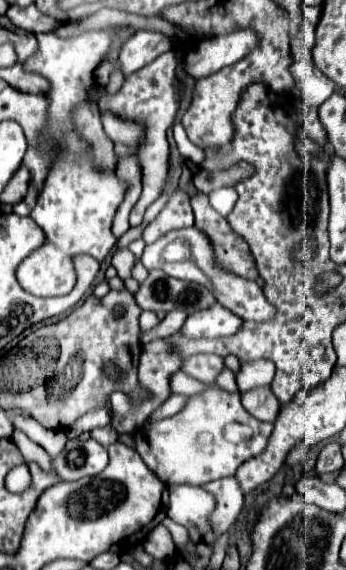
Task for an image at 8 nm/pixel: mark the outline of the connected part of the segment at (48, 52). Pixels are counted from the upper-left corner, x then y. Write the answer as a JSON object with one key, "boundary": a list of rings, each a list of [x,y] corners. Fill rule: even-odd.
{"boundary":[[[109,27],[101,31],[85,31],[67,39],[57,33],[39,33],[37,53],[23,63],[25,71],[39,73],[49,81],[49,91],[45,93],[49,105],[39,151],[55,151],[55,159],[47,169],[43,191],[31,211],[31,219],[45,233],[45,243],[17,269],[19,285],[39,297],[67,295],[75,287],[73,257],[91,255],[97,261],[103,261],[117,243],[117,237],[111,233],[111,225],[125,197],[127,181],[117,175],[115,167],[101,169],[93,163],[89,157],[91,145],[77,133],[73,111],[77,105],[85,103],[93,87],[97,87],[95,69],[115,45],[125,41],[121,31],[123,27]]]}

